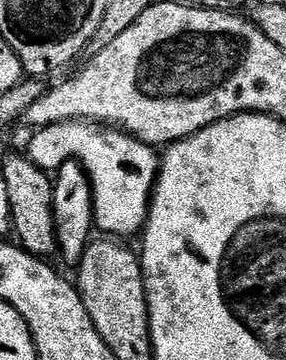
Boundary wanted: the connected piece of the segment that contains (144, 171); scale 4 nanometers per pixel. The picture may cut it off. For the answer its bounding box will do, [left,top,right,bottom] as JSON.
[25,120,161,238]

